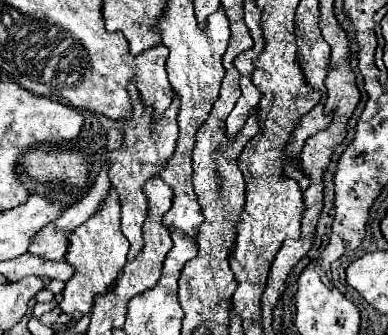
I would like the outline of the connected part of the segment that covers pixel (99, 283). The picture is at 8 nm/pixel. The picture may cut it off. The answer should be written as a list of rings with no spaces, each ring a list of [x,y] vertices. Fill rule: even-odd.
[[[111,188],[99,210],[69,234],[65,260],[75,268],[75,274],[69,282],[65,282],[63,300],[59,302],[59,308],[71,316],[75,312],[81,312],[83,316],[89,314],[93,306],[93,296],[113,288],[113,280],[117,280],[121,268],[125,266],[127,252],[129,252],[129,242],[119,228],[119,196]]]

